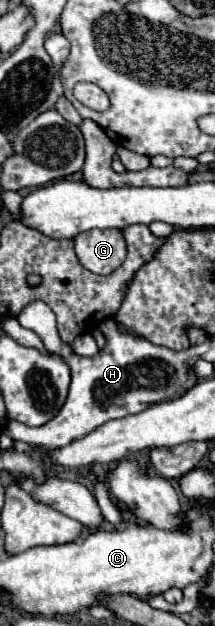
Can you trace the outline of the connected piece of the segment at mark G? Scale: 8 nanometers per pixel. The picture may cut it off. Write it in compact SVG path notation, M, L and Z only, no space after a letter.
M88 230L74 238L78 260L94 274L114 272L126 258L120 230Z

